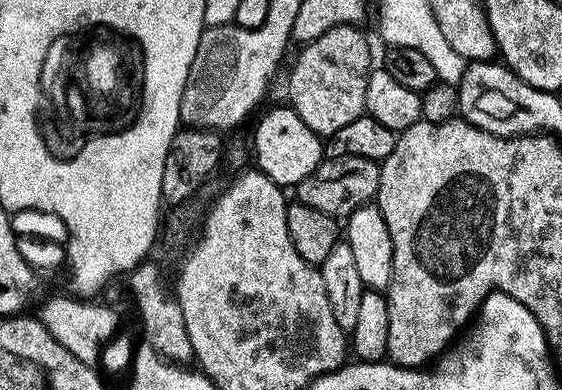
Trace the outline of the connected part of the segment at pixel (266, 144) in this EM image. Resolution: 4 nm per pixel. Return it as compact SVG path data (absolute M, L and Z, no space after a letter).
M285 107L272 109L259 122L254 132L254 156L258 159L257 171L272 178L272 182L276 182L283 190L294 190L322 164L324 140L308 128L304 118L300 118L293 107Z

